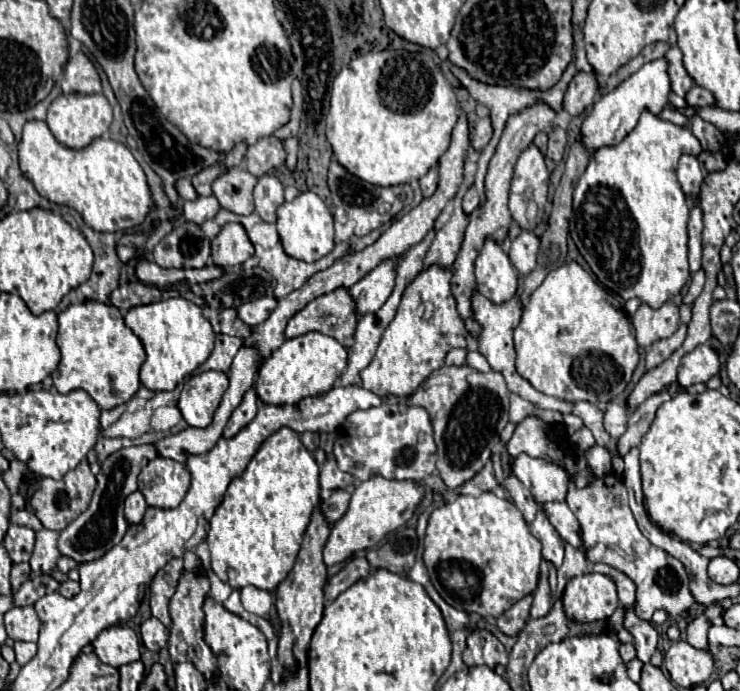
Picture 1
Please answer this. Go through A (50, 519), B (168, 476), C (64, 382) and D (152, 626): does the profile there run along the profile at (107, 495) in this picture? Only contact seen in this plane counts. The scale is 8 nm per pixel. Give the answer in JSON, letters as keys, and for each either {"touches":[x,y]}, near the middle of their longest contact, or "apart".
{"A":{"touches":[87,506]},"B":{"touches":[141,470]},"C":"apart","D":"apart"}

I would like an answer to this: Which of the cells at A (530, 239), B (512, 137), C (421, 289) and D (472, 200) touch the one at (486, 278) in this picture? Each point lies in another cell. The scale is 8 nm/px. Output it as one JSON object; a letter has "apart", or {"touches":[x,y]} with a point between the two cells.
{"A":{"touches":[513,265]},"B":{"touches":[477,256]},"C":"apart","D":"apart"}

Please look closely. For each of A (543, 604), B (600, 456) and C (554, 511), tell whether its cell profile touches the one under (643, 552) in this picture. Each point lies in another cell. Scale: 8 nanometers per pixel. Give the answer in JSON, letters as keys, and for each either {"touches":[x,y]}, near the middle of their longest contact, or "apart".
{"A":"apart","B":{"touches":[598,475]},"C":{"touches":[577,521]}}

